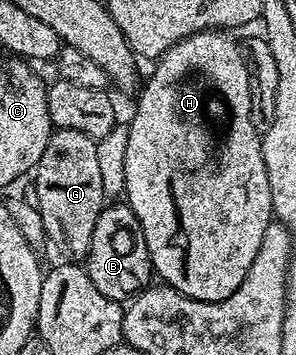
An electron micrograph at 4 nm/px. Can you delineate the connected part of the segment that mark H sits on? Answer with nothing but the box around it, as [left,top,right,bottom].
[123,30,274,302]

